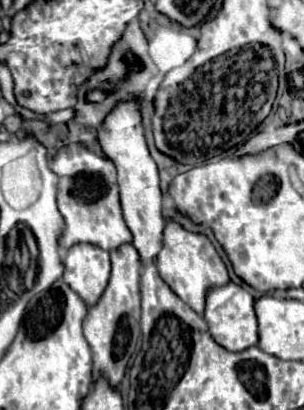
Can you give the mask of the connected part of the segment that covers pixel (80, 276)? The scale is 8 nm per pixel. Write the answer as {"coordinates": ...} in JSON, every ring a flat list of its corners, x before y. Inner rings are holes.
{"coordinates":[[79,243,79,245,73,245,71,249,67,249,65,253,65,275,63,275,63,281,85,301,85,305,95,305,101,297,101,293,105,291,105,285,109,281,109,271,111,271,111,265,109,265,109,253,103,251,101,247,97,245,91,245,91,243]]}

